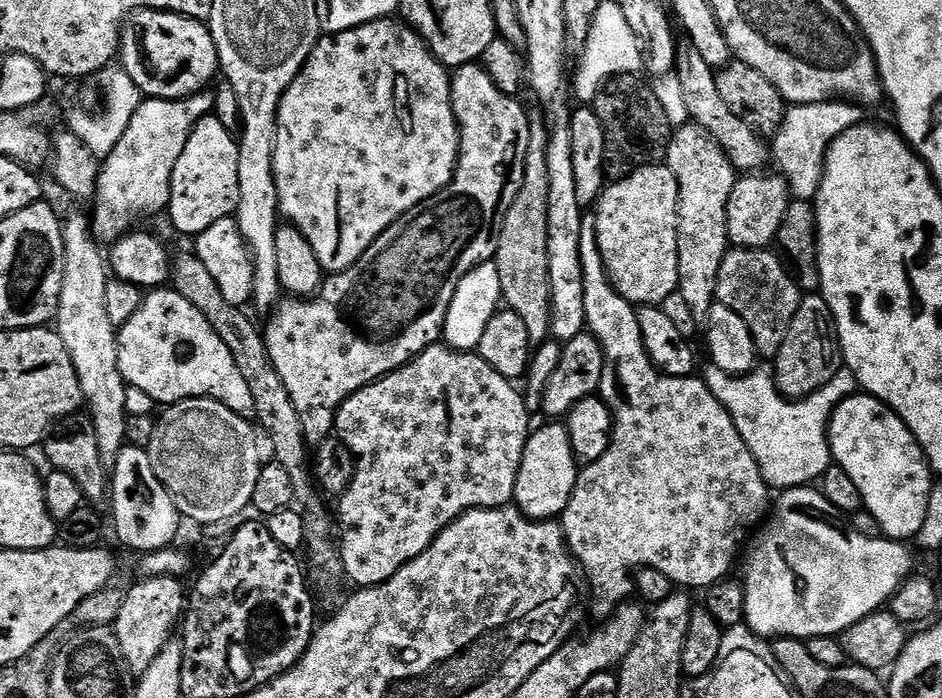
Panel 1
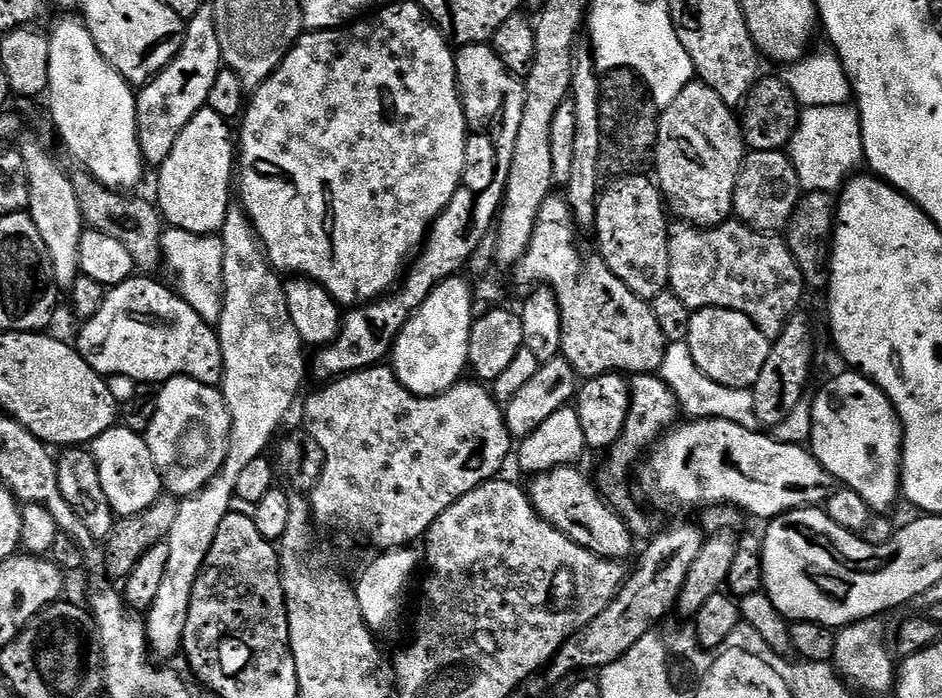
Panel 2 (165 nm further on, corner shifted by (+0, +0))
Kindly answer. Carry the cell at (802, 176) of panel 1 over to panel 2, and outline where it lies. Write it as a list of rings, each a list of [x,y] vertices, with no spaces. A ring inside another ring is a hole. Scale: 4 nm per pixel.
[[[848,104],[804,108],[801,111],[798,129],[788,145],[788,155],[795,166],[801,189],[804,192],[835,193],[839,191],[864,160],[864,128],[859,111]]]

